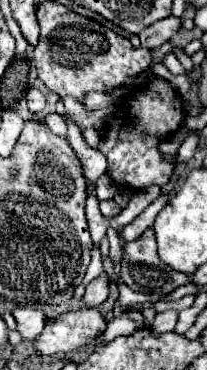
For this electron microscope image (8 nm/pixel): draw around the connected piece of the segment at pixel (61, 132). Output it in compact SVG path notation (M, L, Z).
M47 114L45 124L51 128L51 132L55 132L57 136L65 136L65 120L59 114Z

